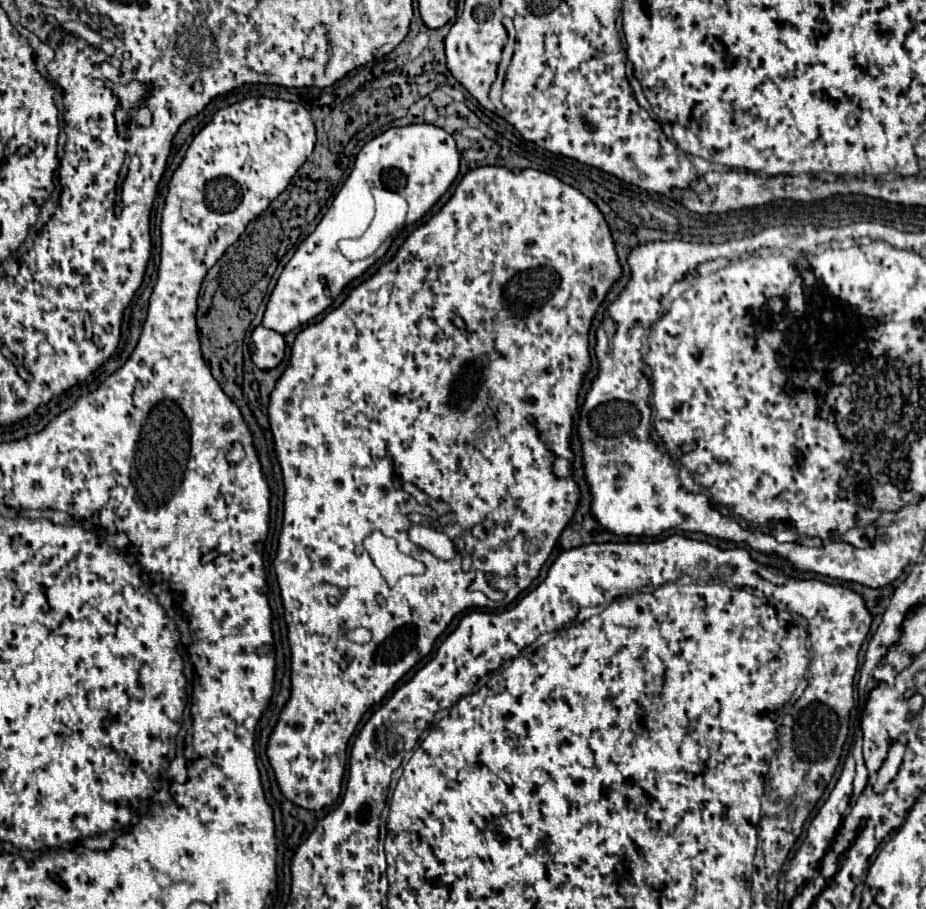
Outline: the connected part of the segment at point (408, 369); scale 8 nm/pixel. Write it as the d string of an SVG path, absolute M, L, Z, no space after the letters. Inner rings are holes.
M479 167L475 171L469 171L461 183L457 185L453 197L443 205L443 209L433 215L425 225L419 225L407 241L399 247L397 255L385 263L371 279L355 287L345 303L331 311L323 321L311 323L305 327L291 349L291 361L277 381L271 399L269 399L269 421L271 431L275 433L275 451L279 453L279 465L283 471L283 483L285 483L285 517L283 517L283 529L279 535L279 549L277 557L273 561L277 581L281 587L281 597L285 621L288 630L289 647L291 650L291 699L287 701L285 709L281 711L281 719L275 725L269 745L267 745L267 757L275 771L279 789L283 795L293 801L299 807L319 811L323 807L329 807L337 801L341 793L341 781L345 773L347 763L347 743L365 715L369 707L379 703L393 687L395 683L411 671L429 651L433 649L435 639L449 627L453 617L467 609L467 607L485 607L485 609L497 609L509 605L521 591L525 591L533 579L539 575L543 563L551 555L561 531L569 523L569 519L575 513L575 507L579 503L579 487L575 481L559 479L553 475L553 461L555 455L573 459L569 441L571 441L571 417L577 409L577 393L581 387L583 375L591 367L589 357L589 327L595 317L597 307L605 299L607 291L615 283L615 279L621 275L621 267L617 261L615 245L611 231L601 215L601 211L577 189L565 185L553 175L535 171L535 169L523 169L519 173L513 173L505 167ZM529 417L535 419L537 427L529 421ZM539 431L545 433L545 439L541 439ZM399 477L403 483L413 483L417 489L427 493L433 499L445 501L451 505L453 513L445 517L433 517L439 525L433 525L429 521L419 523L431 529L437 529L445 533L449 539L459 543L457 555L451 561L443 561L435 557L431 551L415 545L409 539L409 527L415 523L409 521L411 513L427 515L424 505L419 505L409 493L397 489L393 485L393 479ZM481 523L485 527L487 537L475 539L471 535L471 527ZM373 529L381 529L385 535L393 535L399 539L399 549L413 559L421 561L427 569L423 575L405 577L399 579L395 587L389 587L379 571L375 573L373 563L369 563L367 555L363 555L363 539L373 533ZM463 555L471 557L471 569L463 569L461 561ZM475 571L491 573L491 585L497 591L505 593L505 599L499 603L491 603L485 595L469 593L469 585L475 579ZM355 627L365 627L371 631L373 627L373 641L367 645L357 645L347 637L347 631ZM341 659L347 659L347 669L341 671L339 663Z

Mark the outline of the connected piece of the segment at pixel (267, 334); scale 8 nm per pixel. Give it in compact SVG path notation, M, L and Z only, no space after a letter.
M259 325L253 331L249 349L251 349L253 363L259 369L265 369L265 371L275 369L283 361L283 357L285 357L285 341L283 341L283 335L275 333L271 329L265 329L263 325Z

